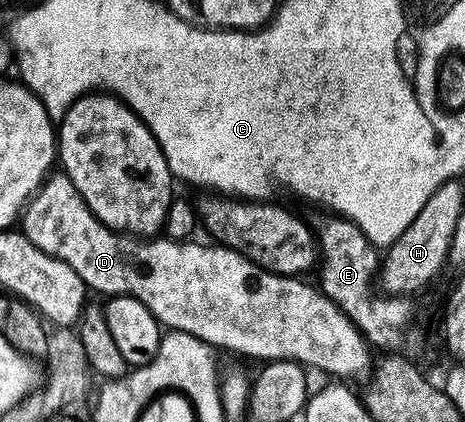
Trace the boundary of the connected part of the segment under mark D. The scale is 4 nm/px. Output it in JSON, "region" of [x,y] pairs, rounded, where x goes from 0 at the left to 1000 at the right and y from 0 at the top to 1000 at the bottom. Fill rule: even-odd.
{"region":[[[135,405],[108,408],[80,455],[62,469],[41,517],[41,543],[54,564],[75,576],[84,595],[142,618],[153,642],[161,642],[161,652],[170,652],[170,661],[178,661],[198,692],[202,685],[234,704],[299,709],[299,718],[308,718],[357,782],[424,796],[460,829],[495,827],[501,836],[546,846],[559,860],[637,855],[667,877],[692,874],[710,884],[716,898],[783,896],[796,882],[794,810],[778,799],[763,765],[751,761],[751,749],[688,682],[673,678],[671,685],[656,661],[639,652],[609,656],[602,647],[574,642],[514,595],[490,590],[473,576],[430,581],[422,566],[305,566],[249,552],[219,533],[217,521],[191,498],[178,462],[161,453],[161,434],[153,434]]]}

